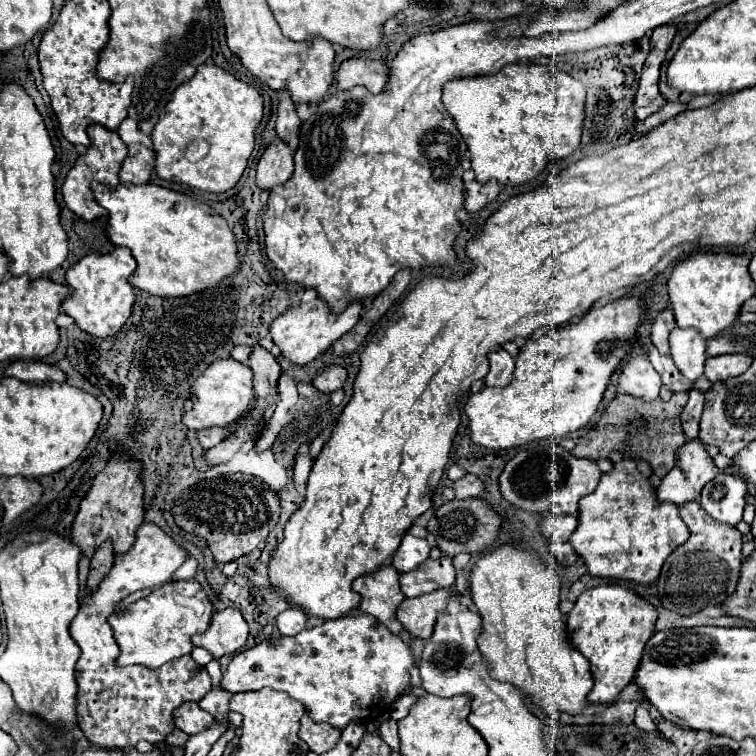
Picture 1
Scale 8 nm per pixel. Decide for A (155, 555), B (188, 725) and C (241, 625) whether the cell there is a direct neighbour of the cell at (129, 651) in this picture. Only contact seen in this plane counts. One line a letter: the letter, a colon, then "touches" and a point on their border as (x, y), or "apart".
A: touches (135, 664)
B: apart
C: touches (204, 631)

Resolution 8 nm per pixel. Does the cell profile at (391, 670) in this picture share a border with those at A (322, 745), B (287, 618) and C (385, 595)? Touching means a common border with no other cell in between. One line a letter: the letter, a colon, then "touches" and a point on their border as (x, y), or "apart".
A: touches (322, 722)
B: touches (295, 634)
C: touches (379, 621)

